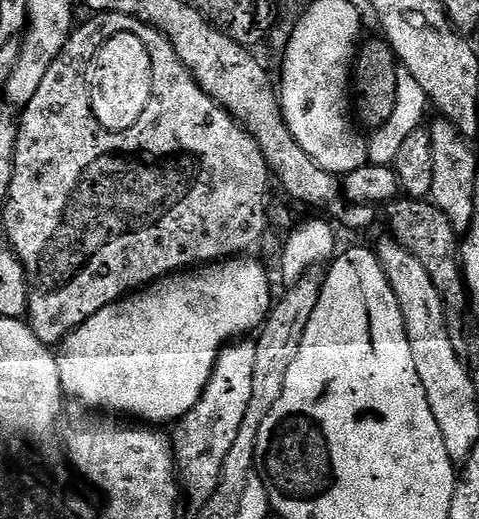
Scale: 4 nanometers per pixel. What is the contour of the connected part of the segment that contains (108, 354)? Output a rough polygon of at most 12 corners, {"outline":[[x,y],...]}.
{"outline":[[239,255],[96,311],[63,394],[154,427],[196,407],[272,308]]}

